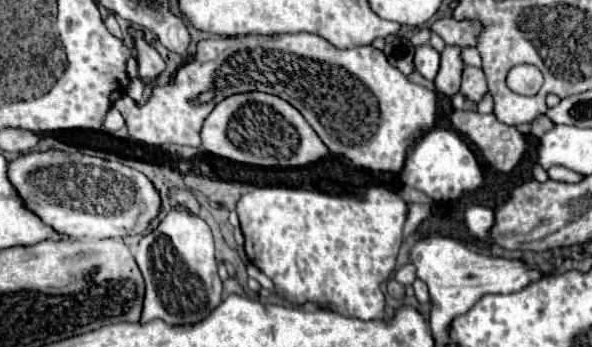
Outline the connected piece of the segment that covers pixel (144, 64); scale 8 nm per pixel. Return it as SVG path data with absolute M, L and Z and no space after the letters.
M129 29L129 35L133 37L133 45L137 49L137 63L139 63L139 79L141 81L151 81L155 75L159 75L165 69L165 61L161 59L161 55L155 51L155 47L151 47L145 37L143 31L139 29Z

